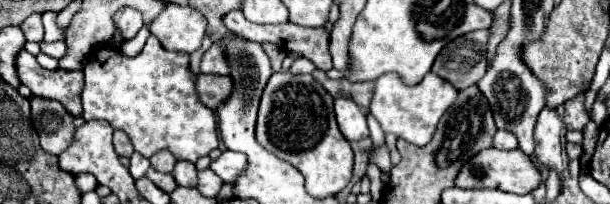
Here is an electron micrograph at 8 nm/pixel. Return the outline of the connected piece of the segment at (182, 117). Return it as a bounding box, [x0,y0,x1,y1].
[81,36,219,162]

